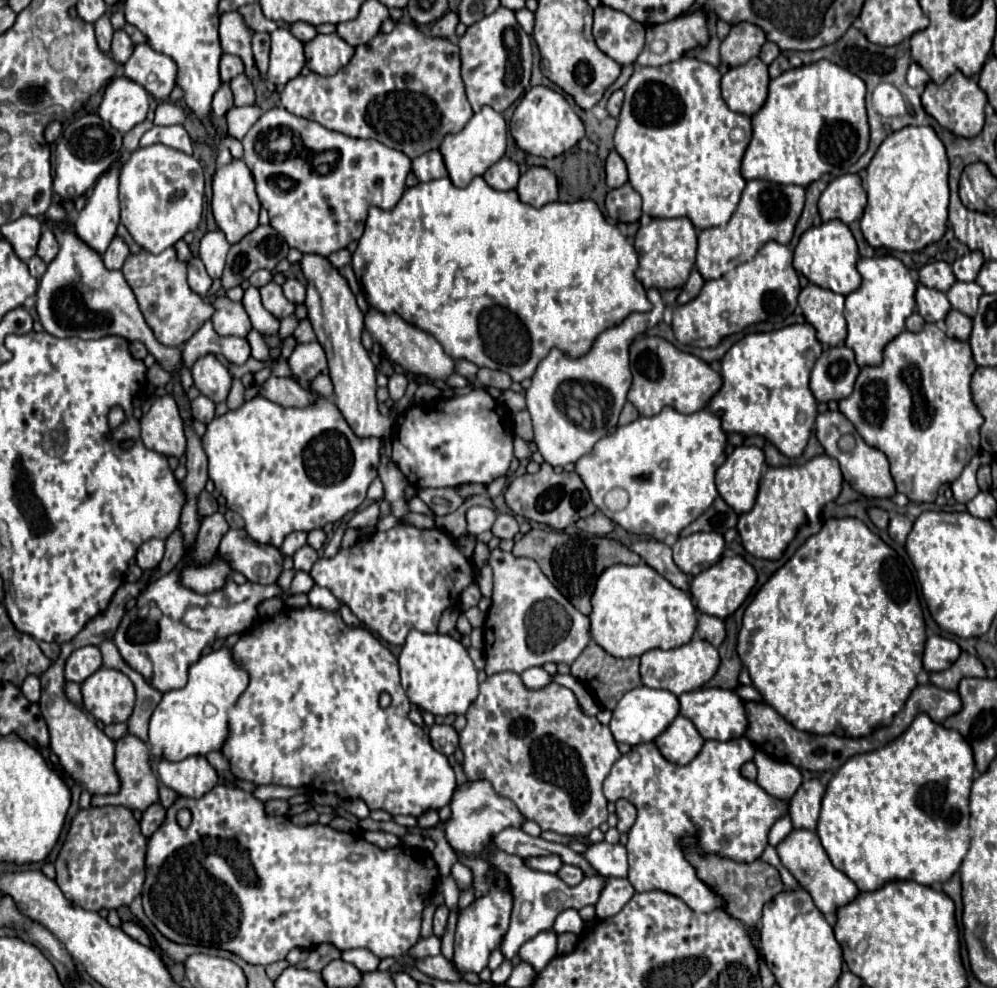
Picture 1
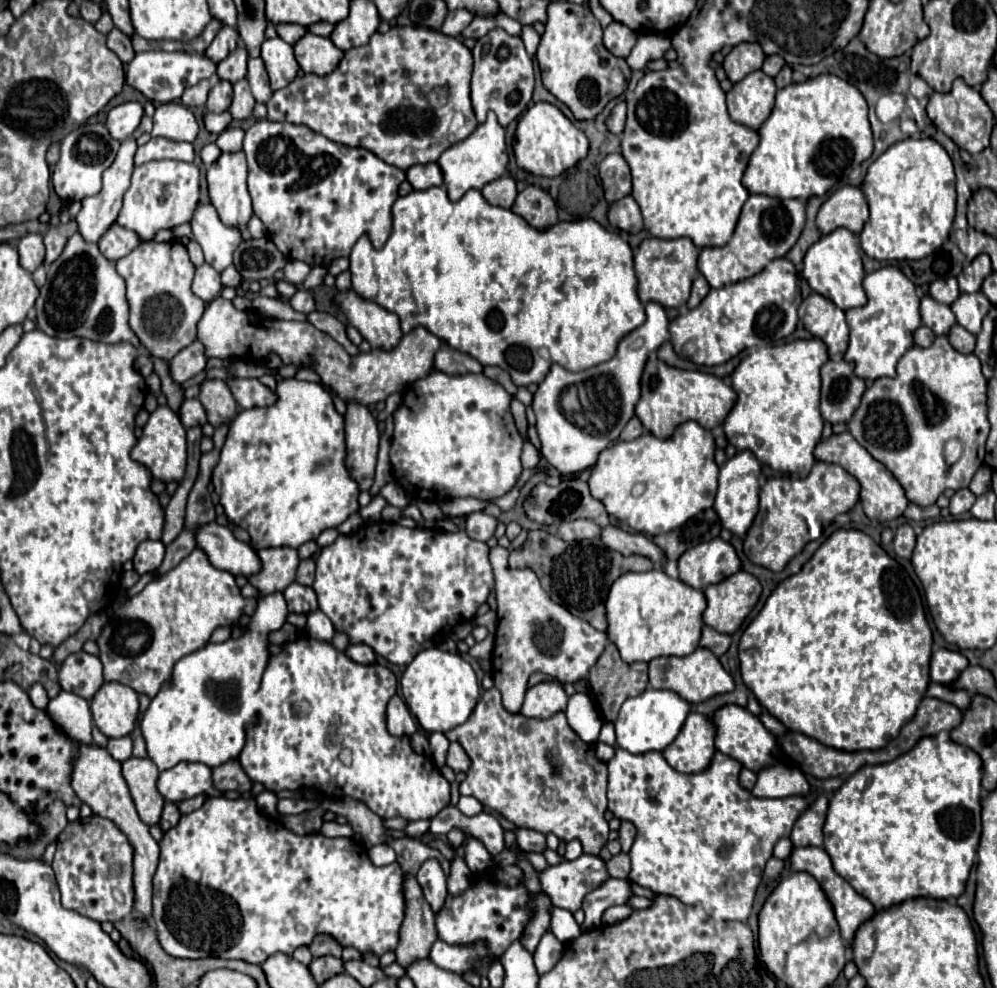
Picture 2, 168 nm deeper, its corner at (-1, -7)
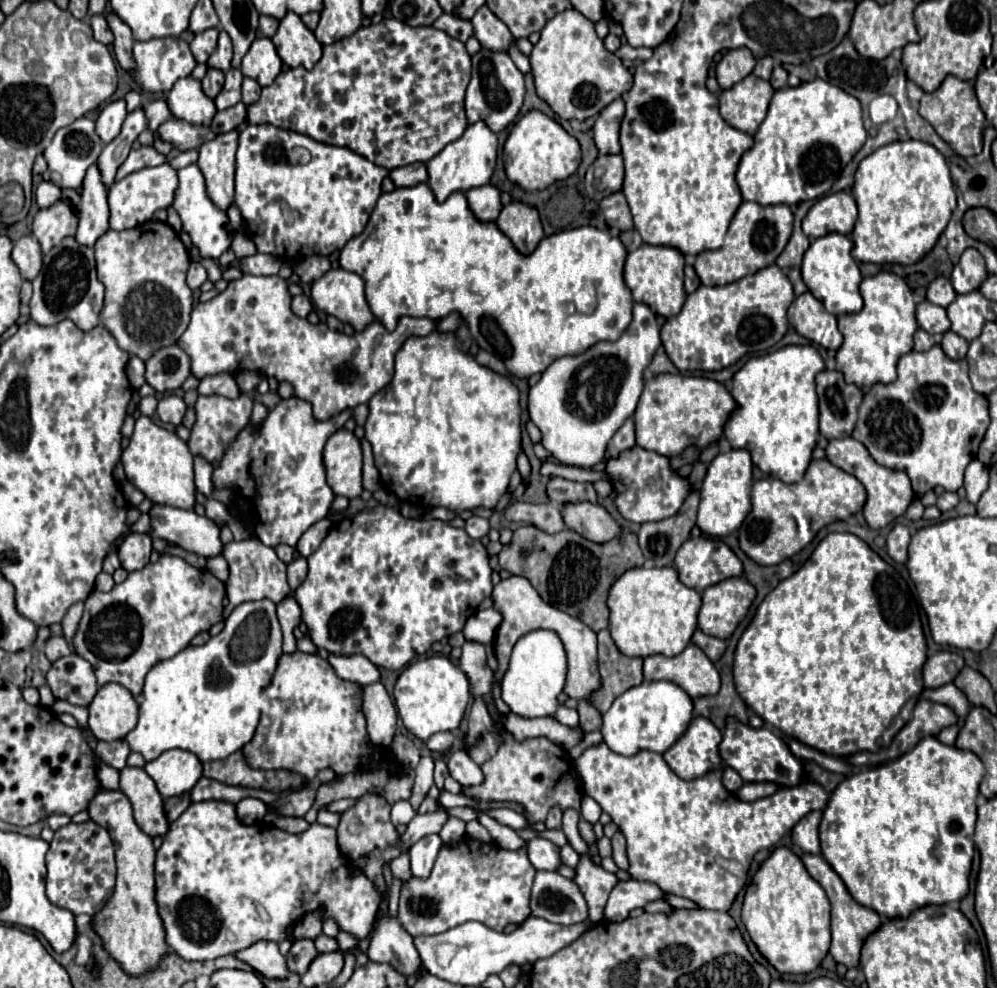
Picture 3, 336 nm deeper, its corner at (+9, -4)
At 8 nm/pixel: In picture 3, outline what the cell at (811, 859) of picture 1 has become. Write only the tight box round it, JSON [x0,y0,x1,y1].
[798,852,882,966]

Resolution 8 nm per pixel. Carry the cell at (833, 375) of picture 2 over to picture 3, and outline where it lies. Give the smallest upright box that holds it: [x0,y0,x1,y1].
[816,370,862,440]

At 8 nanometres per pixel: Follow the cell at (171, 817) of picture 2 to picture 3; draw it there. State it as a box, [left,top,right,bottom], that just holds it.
[164,794,190,822]

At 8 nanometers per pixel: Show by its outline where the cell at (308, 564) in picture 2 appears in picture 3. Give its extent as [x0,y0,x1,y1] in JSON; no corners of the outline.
[288,556,308,590]

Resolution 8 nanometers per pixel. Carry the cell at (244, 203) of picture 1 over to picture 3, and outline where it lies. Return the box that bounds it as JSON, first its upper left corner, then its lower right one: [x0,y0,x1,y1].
[198,132,238,212]

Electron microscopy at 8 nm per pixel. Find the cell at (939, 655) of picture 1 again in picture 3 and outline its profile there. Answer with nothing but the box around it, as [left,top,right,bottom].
[924,650,964,688]

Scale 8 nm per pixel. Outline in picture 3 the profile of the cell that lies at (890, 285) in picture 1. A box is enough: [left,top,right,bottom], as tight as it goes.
[836,272,916,388]

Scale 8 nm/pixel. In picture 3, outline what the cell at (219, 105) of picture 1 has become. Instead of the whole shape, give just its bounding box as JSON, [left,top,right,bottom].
[202,68,224,98]

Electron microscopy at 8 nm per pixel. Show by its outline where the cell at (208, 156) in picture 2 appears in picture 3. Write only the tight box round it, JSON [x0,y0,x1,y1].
[170,148,199,170]

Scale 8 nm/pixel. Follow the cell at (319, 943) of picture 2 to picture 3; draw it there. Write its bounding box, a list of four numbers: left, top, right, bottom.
[292,912,322,940]

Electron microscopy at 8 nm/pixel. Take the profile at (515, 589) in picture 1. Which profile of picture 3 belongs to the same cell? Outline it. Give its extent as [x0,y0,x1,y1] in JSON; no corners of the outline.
[490,576,600,700]

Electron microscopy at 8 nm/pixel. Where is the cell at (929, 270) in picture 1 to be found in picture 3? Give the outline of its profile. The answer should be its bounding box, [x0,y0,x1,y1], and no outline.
[926,276,956,308]

